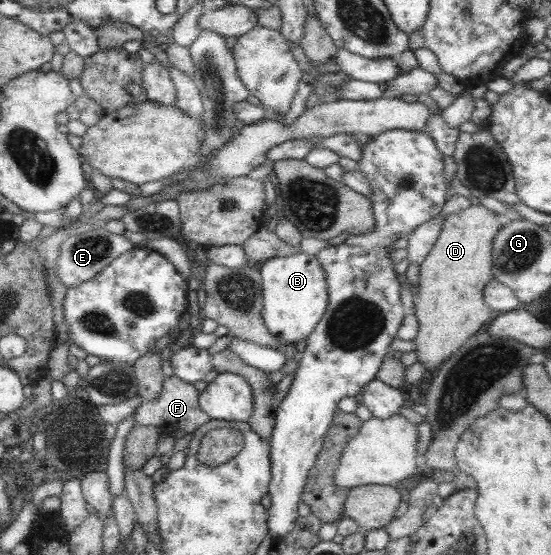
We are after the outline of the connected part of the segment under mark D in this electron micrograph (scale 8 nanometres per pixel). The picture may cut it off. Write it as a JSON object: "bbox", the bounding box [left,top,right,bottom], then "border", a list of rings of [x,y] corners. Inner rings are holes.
{"bbox":[412,201,502,371],"border":[[[472,201],[468,208],[444,217],[434,246],[418,265],[417,294],[412,299],[418,330],[412,342],[425,371],[436,369],[483,323],[499,315],[483,301],[482,293],[492,279],[491,242],[502,226],[497,213]]]}

